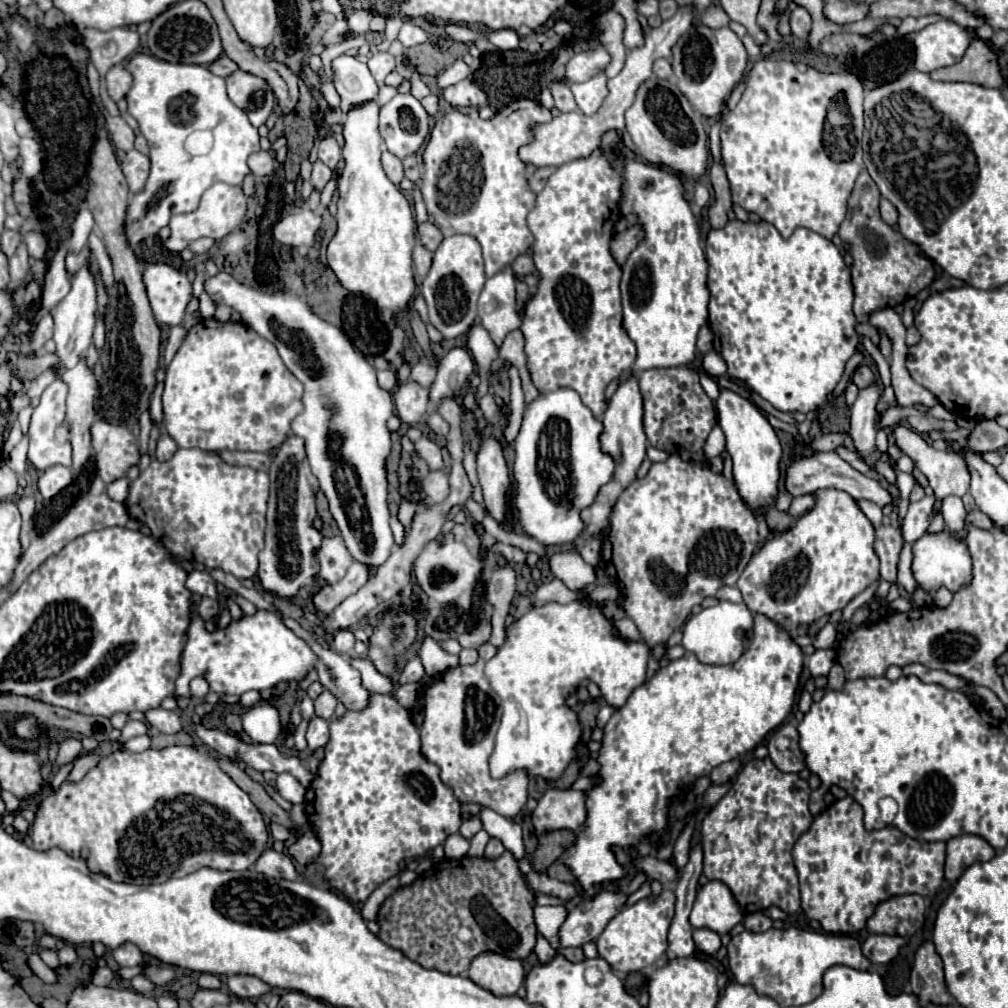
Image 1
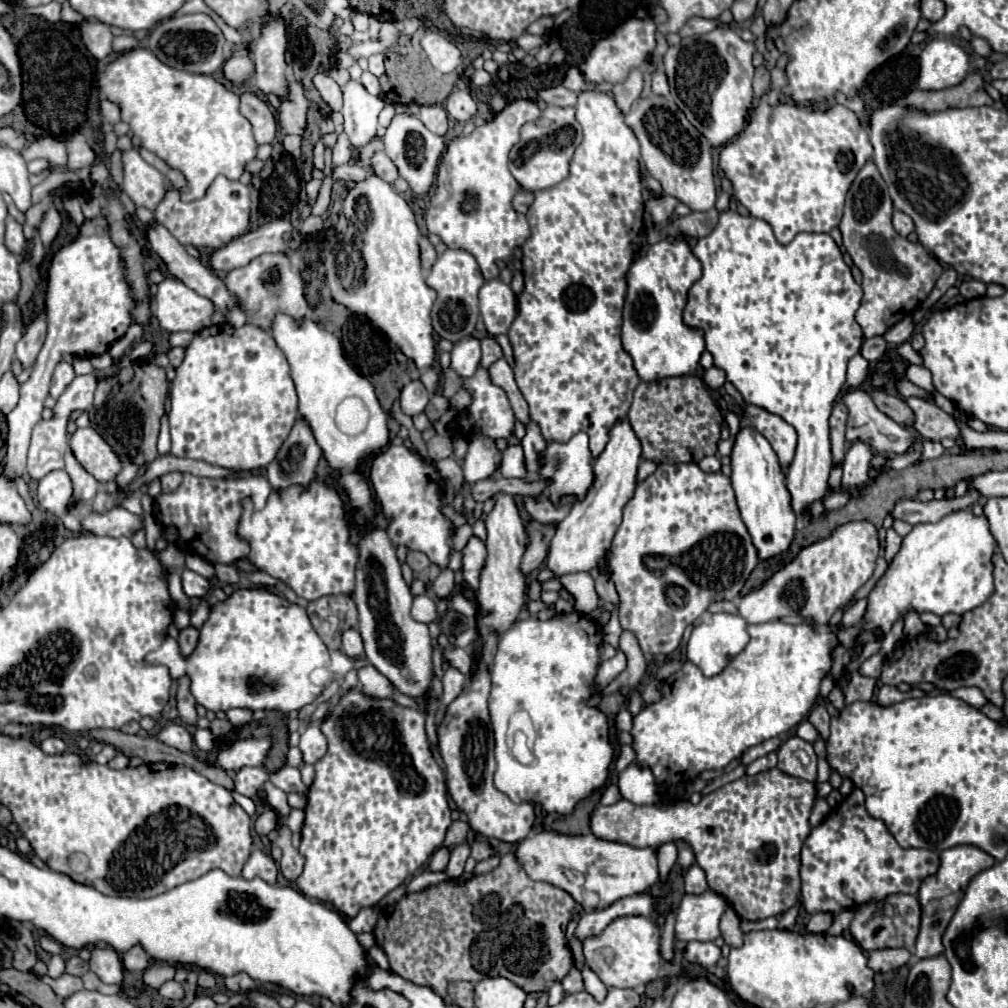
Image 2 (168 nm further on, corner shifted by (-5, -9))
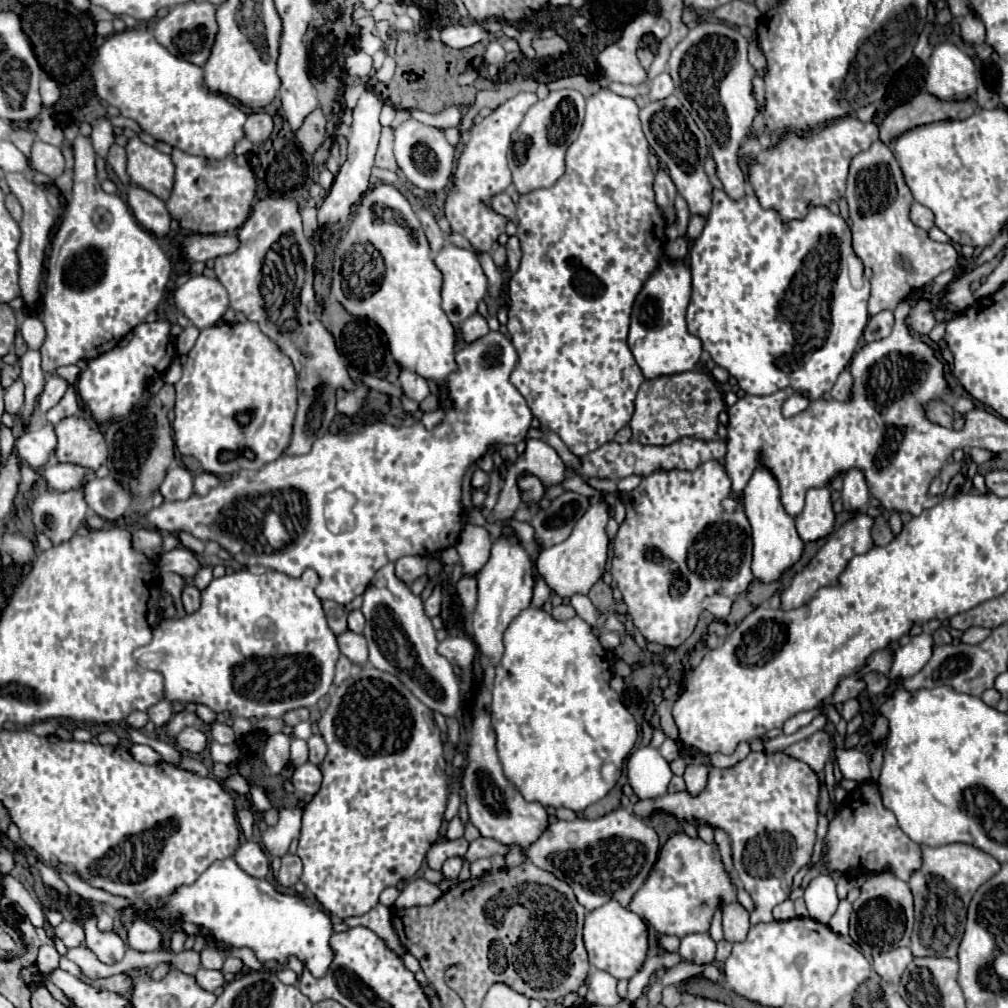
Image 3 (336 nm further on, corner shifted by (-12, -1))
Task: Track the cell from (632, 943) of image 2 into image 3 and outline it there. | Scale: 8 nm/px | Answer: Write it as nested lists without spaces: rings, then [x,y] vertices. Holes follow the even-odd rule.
[[[609,901],[587,913],[583,925],[583,941],[589,953],[589,963],[601,971],[607,971],[615,979],[631,979],[643,965],[649,949],[647,925],[633,911],[617,905],[617,901]]]

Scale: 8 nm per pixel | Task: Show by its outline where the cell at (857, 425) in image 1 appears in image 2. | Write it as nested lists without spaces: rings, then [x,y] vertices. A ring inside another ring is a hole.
[[[856,439],[844,457],[844,475],[842,475],[842,485],[844,487],[856,487],[860,483],[864,483],[868,479],[868,471],[870,471],[870,463],[876,457],[874,447],[864,441],[864,439]]]

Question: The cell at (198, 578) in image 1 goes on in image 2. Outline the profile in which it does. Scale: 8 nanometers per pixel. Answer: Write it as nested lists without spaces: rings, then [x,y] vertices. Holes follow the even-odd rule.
[[[184,569],[184,573],[182,573],[182,587],[188,597],[200,597],[200,599],[204,599],[210,591],[208,579],[204,579],[202,575],[198,575],[190,569]]]

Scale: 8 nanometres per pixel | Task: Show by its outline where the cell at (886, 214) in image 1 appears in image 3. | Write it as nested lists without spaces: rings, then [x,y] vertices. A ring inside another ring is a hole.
[[[913,203],[911,205],[911,221],[917,223],[921,229],[929,231],[933,225],[935,225],[935,217],[933,217],[933,211],[927,209],[925,205],[921,203]]]

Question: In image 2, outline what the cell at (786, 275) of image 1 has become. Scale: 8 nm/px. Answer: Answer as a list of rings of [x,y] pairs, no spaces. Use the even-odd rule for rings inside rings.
[[[734,211],[720,213],[720,221],[718,221],[716,229],[708,237],[704,237],[704,239],[700,239],[696,243],[694,255],[702,263],[702,277],[688,291],[688,303],[686,303],[686,309],[684,309],[684,321],[690,327],[700,327],[704,331],[706,349],[712,353],[714,365],[726,371],[728,381],[742,393],[744,401],[748,401],[748,403],[752,403],[756,407],[762,407],[762,409],[782,417],[786,423],[790,423],[796,429],[796,433],[798,433],[798,449],[796,449],[794,461],[790,463],[786,483],[788,483],[788,491],[792,495],[794,511],[796,513],[804,513],[804,507],[808,503],[822,499],[826,495],[826,491],[828,491],[828,475],[830,475],[830,469],[832,469],[832,443],[830,443],[830,423],[828,423],[828,419],[830,419],[834,401],[838,399],[838,395],[846,387],[846,367],[848,367],[848,361],[856,353],[860,353],[860,347],[862,347],[862,341],[864,341],[862,329],[860,329],[860,325],[854,319],[854,313],[856,313],[856,309],[860,307],[860,301],[862,301],[862,287],[852,279],[850,267],[844,263],[842,253],[840,253],[838,245],[832,241],[830,235],[826,235],[826,233],[798,233],[790,245],[780,245],[776,241],[774,233],[772,233],[772,227],[766,221],[756,219],[756,217],[742,217],[742,215],[734,213]]]

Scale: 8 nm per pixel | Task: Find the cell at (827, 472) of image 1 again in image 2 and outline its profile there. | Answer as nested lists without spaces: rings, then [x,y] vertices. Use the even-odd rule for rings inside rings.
[[[966,491],[964,497],[960,499],[942,499],[942,501],[898,501],[898,505],[894,505],[894,509],[890,511],[892,519],[902,519],[908,521],[912,525],[918,523],[938,523],[942,517],[946,517],[952,511],[960,511],[970,507],[974,501],[978,499],[978,493],[974,491]]]

